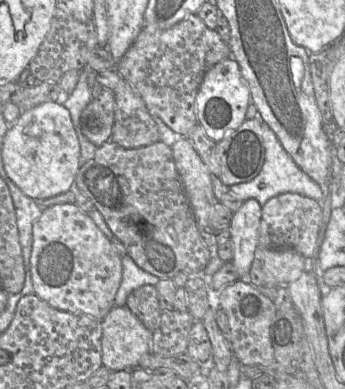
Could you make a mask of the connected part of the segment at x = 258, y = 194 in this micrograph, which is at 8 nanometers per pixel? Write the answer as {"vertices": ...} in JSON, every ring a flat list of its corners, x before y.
{"vertices":[[262,121,262,136,265,159,261,171,253,180,229,187,232,194,242,202,251,198,256,199,261,206,270,198,287,192,298,193,319,202,323,194,320,185,298,167,285,151,276,134,264,121]]}

